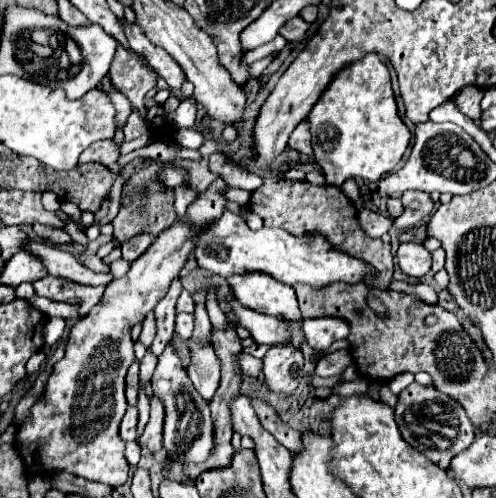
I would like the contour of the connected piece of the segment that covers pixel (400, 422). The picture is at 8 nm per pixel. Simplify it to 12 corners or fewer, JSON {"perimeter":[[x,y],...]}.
{"perimeter":[[410,384],[394,420],[440,468],[476,436],[454,398]]}

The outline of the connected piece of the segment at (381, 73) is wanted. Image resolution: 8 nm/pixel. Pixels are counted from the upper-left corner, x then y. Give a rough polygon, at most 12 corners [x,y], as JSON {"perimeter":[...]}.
{"perimeter":[[376,54],[308,114],[330,186],[378,182],[410,144]]}

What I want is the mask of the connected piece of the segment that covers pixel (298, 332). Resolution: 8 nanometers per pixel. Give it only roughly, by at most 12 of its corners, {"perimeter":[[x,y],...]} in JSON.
{"perimeter":[[230,300],[236,322],[258,344],[292,344],[302,350],[298,324],[246,310]]}

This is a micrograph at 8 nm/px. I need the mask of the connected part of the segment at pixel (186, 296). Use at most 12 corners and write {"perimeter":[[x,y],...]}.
{"perimeter":[[182,290],[176,310],[194,312],[194,302],[188,290]]}

